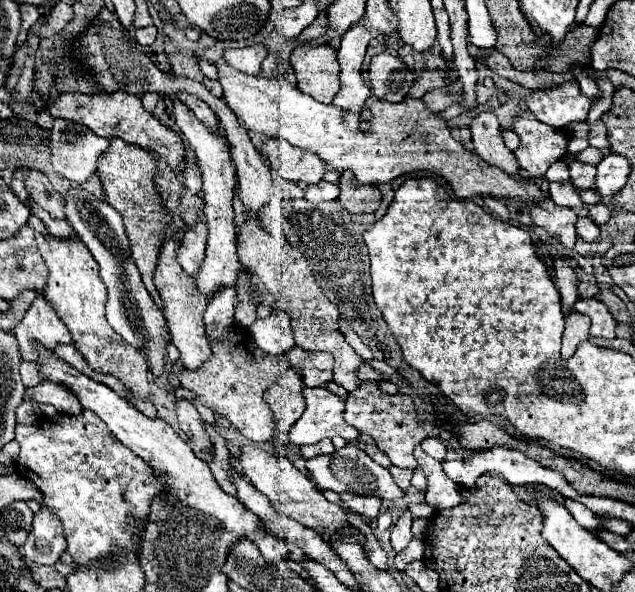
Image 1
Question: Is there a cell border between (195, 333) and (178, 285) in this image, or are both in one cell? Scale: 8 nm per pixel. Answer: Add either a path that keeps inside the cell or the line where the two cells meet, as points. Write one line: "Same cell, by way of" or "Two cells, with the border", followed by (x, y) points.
Same cell, by way of (187, 309)

